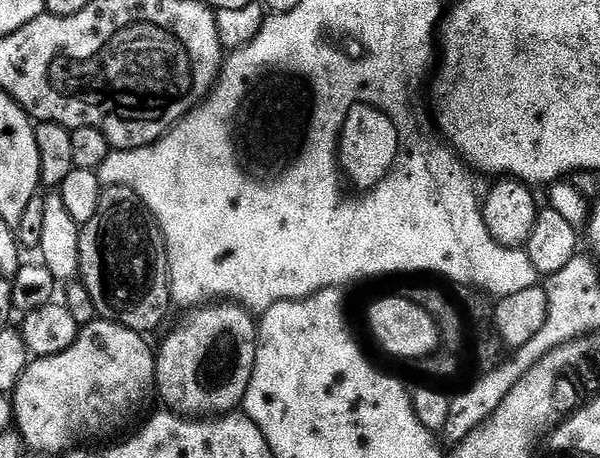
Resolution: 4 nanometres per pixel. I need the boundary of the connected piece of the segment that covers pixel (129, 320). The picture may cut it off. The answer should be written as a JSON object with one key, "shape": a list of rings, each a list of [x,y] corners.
{"shape":[[[107,186],[100,193],[98,214],[80,229],[79,279],[90,294],[97,317],[121,324],[141,334],[149,334],[167,318],[167,308],[173,307],[172,284],[168,280],[168,266],[163,259],[156,260],[151,248],[165,247],[160,226],[148,213],[148,207],[126,186]]]}

